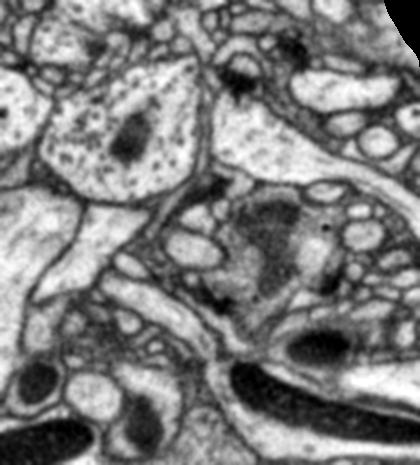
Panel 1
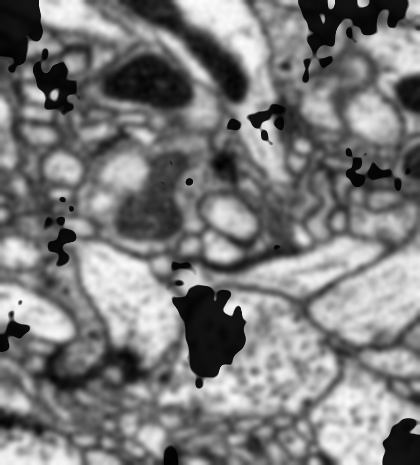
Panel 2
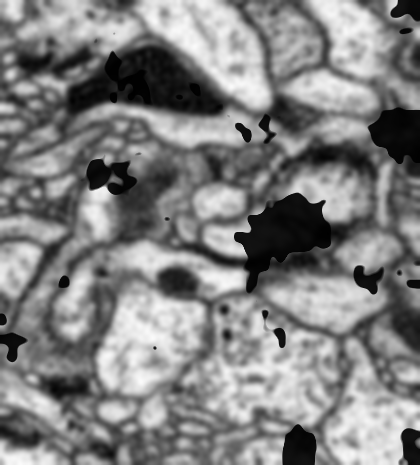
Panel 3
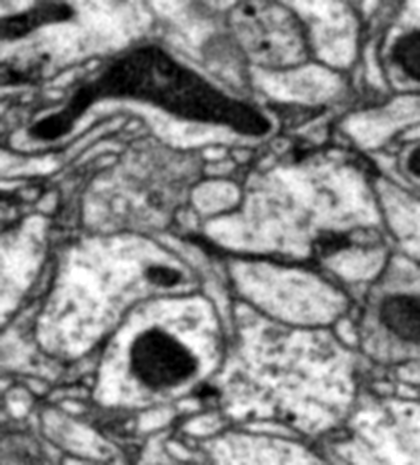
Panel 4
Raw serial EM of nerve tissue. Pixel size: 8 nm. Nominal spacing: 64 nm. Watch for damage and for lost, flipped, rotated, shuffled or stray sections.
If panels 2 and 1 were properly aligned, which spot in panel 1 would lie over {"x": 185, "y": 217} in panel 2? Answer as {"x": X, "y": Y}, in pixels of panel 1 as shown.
{"x": 239, "y": 237}

